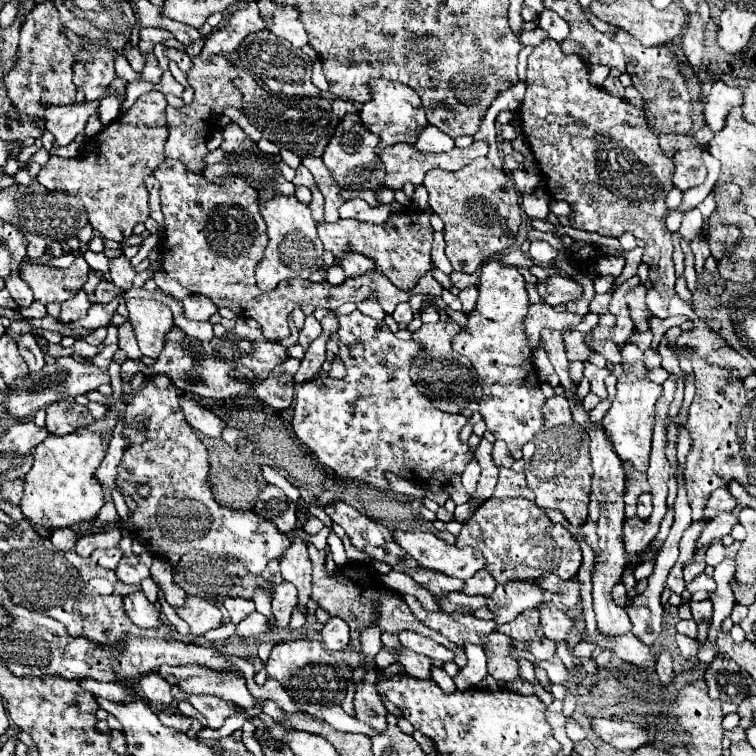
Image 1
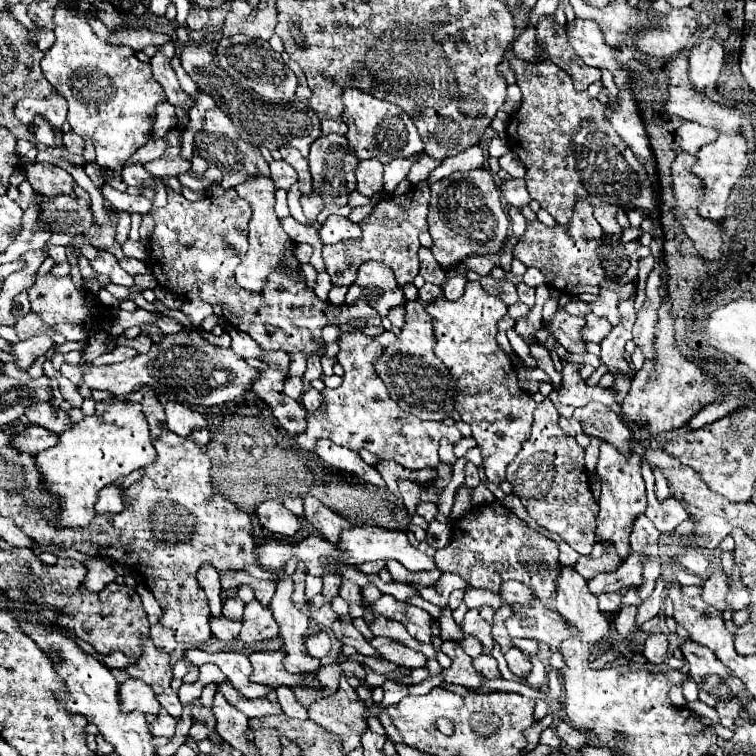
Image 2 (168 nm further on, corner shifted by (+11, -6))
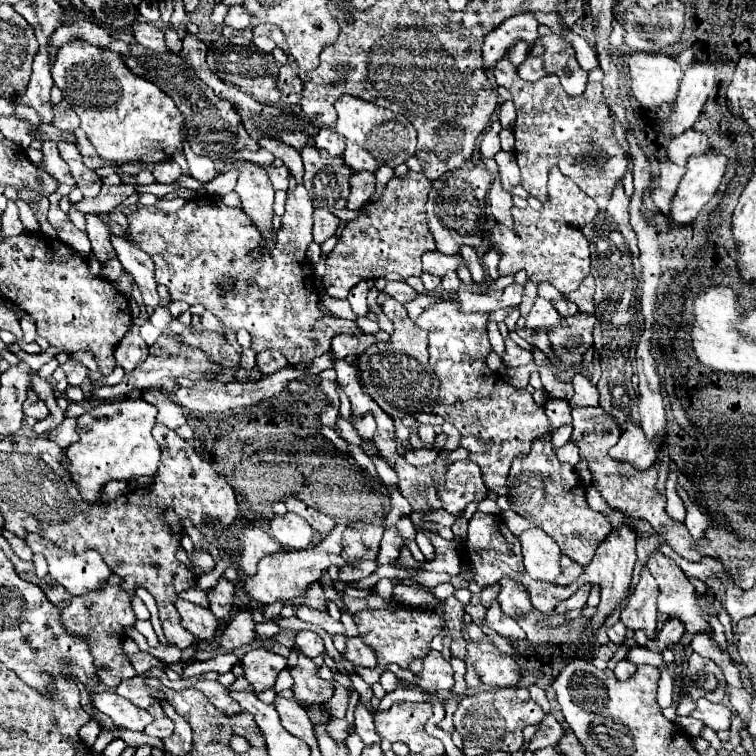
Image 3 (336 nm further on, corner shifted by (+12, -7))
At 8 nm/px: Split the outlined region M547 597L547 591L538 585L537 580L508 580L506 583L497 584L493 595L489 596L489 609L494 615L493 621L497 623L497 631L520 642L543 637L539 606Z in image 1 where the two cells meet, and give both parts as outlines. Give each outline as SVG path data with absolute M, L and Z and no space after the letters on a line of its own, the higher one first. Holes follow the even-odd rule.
M508 580L497 584L492 596L489 596L489 609L494 615L497 626L508 623L523 611L539 608L547 600L548 593L544 591L537 580Z
M539 608L523 611L516 619L497 626L497 631L513 637L516 641L538 640L543 637Z

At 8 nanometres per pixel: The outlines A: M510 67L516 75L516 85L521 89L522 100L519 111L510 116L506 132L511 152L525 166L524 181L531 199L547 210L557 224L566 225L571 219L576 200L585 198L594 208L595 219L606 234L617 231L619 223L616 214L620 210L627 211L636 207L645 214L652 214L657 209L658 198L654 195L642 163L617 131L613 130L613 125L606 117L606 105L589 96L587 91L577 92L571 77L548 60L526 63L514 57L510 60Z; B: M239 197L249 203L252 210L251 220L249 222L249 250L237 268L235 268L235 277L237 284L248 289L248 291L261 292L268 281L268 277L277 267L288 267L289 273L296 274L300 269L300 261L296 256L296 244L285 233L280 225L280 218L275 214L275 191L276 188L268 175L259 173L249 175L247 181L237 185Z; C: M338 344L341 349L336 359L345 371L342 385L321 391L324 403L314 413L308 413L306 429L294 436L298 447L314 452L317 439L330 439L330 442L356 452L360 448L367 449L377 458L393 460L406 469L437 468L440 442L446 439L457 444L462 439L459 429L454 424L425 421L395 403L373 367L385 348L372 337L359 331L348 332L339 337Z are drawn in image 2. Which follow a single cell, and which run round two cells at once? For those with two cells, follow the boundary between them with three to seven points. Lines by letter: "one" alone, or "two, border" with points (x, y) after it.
A: one
B: one
C: one

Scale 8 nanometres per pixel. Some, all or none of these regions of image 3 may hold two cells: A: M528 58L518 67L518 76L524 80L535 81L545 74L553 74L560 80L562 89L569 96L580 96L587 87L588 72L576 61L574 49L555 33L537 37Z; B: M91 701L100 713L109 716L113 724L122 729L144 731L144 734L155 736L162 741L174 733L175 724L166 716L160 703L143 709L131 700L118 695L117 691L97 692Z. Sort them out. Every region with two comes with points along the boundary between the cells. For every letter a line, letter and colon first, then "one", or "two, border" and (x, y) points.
A: one
B: two, border (148, 709), (152, 716), (152, 721), (142, 730)

